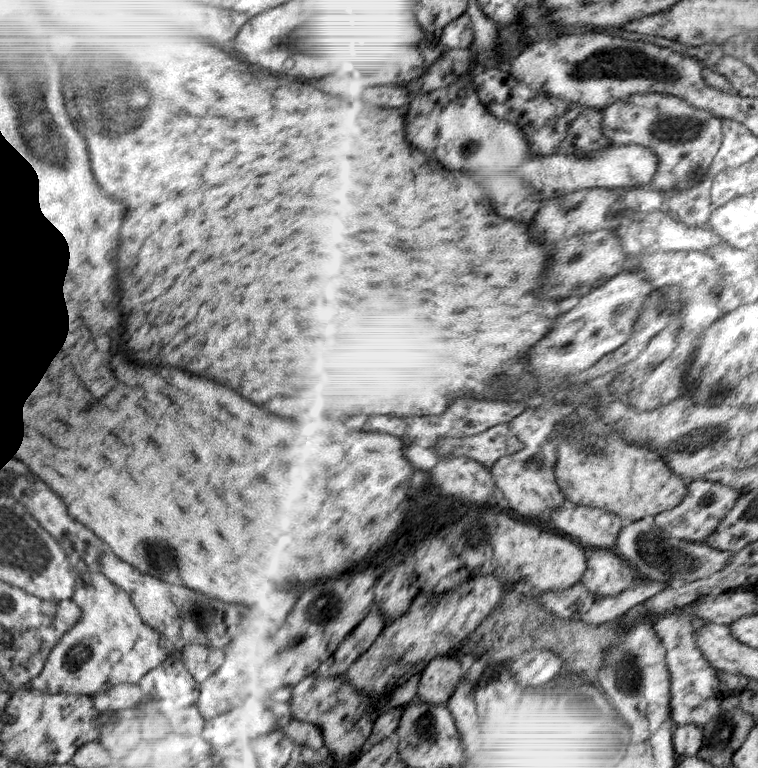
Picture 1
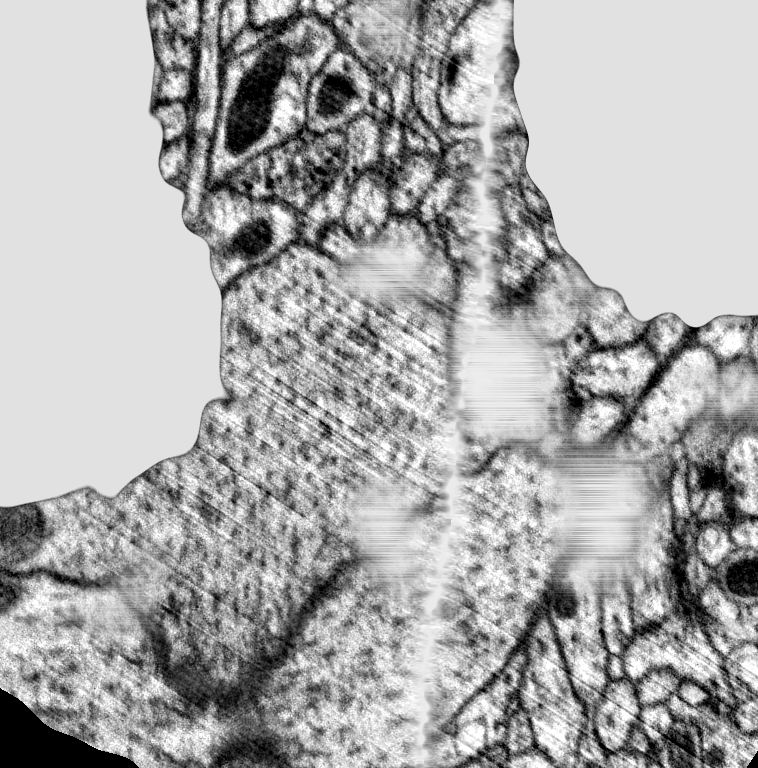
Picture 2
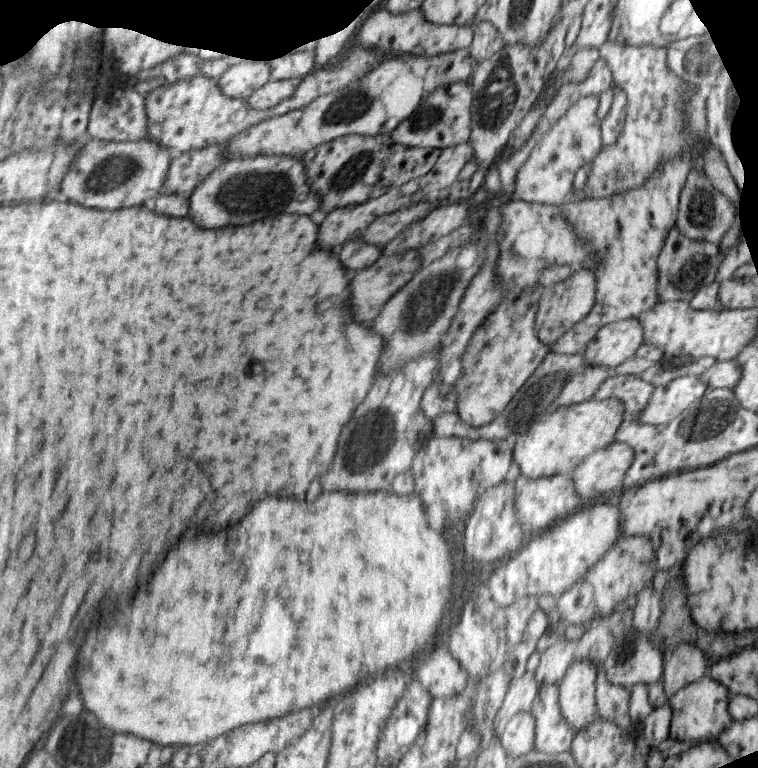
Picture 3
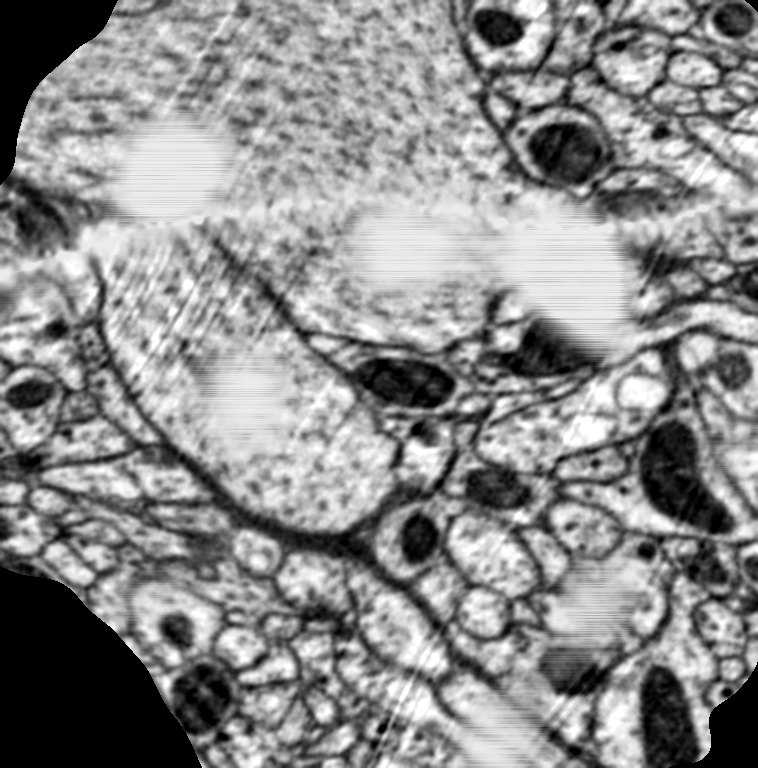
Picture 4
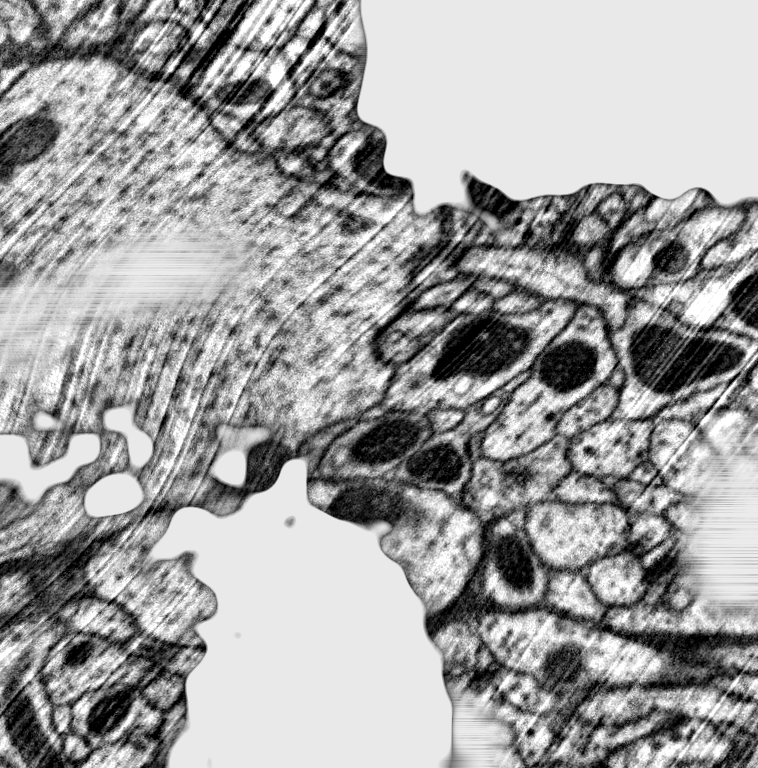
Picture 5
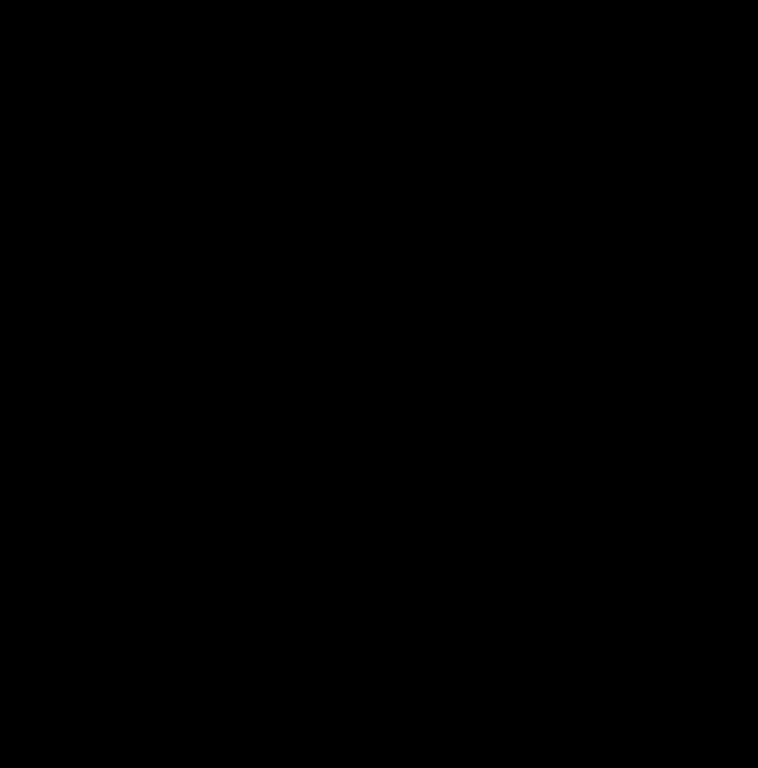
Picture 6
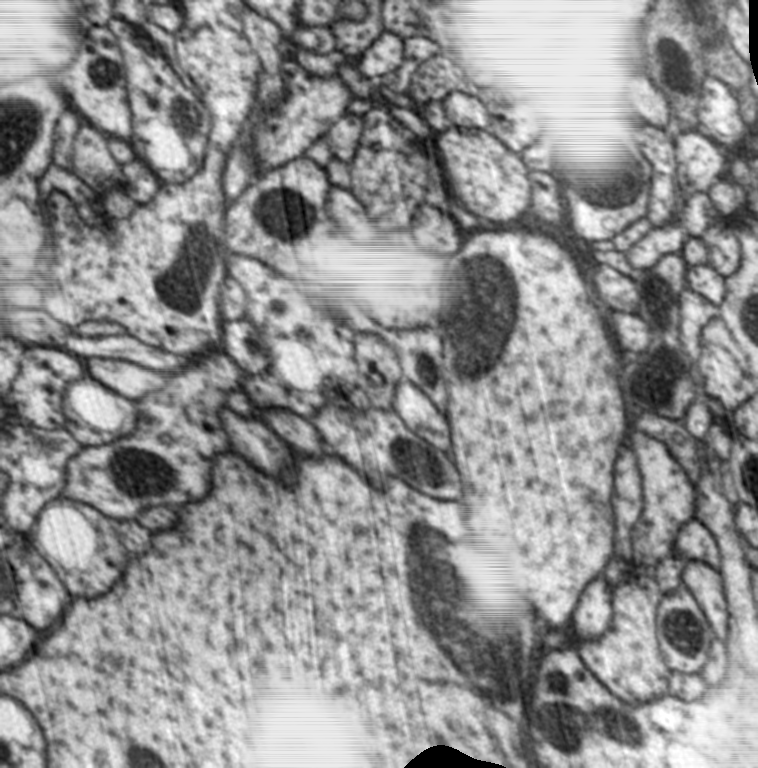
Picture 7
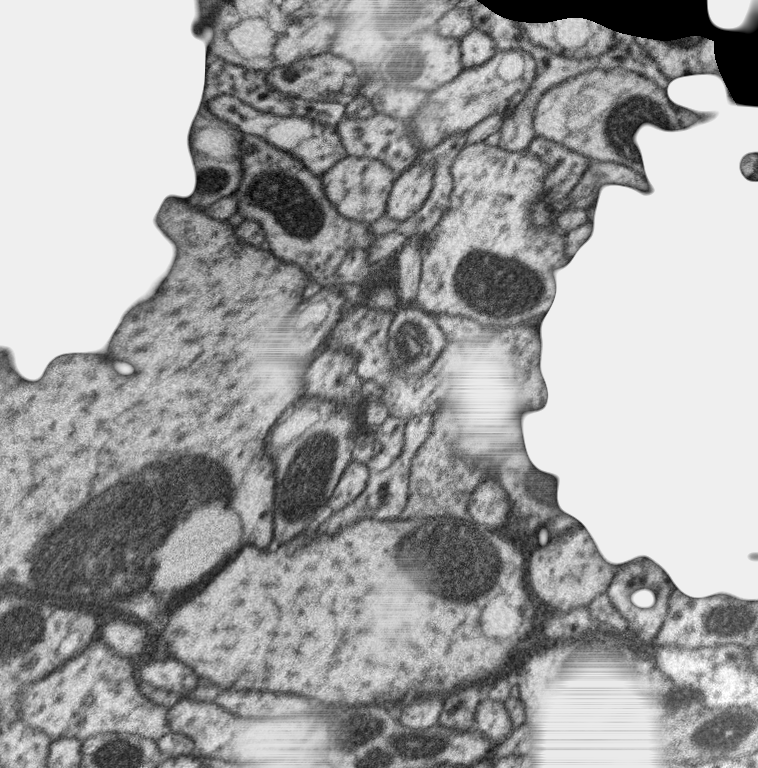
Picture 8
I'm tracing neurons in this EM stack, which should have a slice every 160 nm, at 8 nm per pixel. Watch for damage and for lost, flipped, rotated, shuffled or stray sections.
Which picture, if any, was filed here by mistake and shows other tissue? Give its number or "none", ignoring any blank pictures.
none

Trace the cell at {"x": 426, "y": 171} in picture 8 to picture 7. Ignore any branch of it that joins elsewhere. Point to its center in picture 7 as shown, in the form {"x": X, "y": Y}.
{"x": 131, "y": 379}

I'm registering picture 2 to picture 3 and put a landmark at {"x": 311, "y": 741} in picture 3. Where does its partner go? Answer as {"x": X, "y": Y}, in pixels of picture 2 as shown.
{"x": 551, "y": 673}

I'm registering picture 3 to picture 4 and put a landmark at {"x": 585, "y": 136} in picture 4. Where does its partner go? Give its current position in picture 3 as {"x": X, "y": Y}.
{"x": 241, "y": 176}

